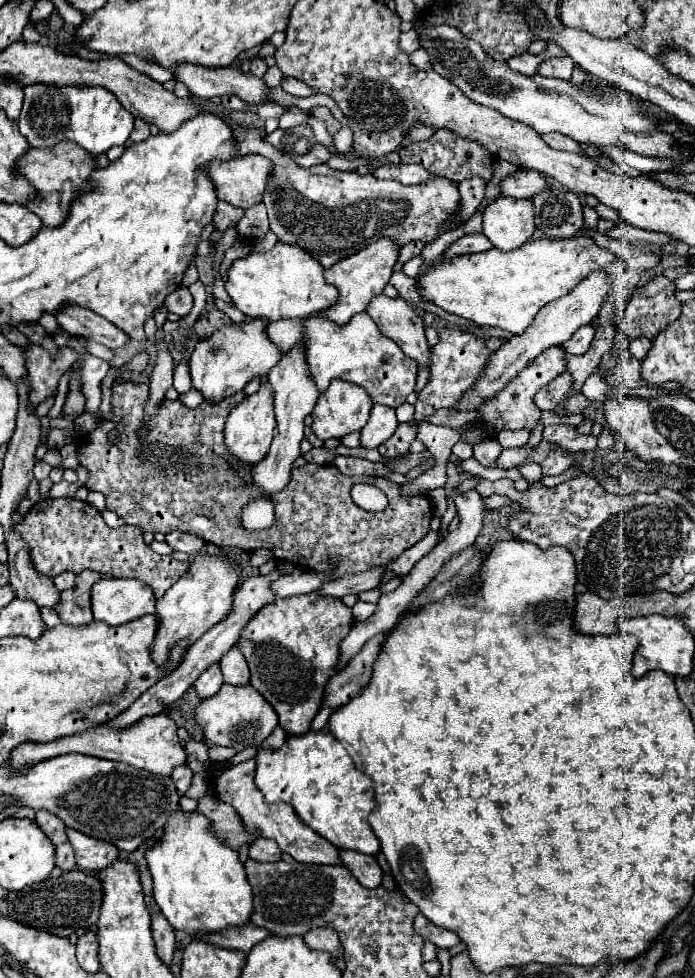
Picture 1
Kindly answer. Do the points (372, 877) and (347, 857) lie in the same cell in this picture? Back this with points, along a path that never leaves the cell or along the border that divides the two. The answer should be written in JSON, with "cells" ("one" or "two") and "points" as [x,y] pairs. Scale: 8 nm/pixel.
{"cells":"one","points":[[361,866]]}

